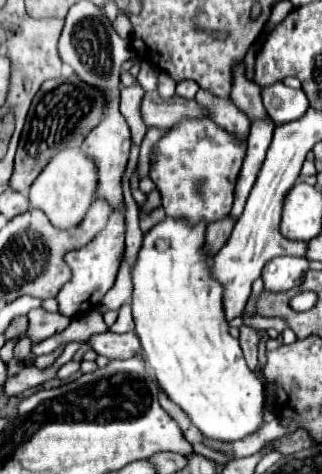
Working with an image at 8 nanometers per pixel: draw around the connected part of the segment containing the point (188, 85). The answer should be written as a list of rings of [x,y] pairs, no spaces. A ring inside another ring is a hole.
[[[182,80],[182,82],[178,82],[178,86],[176,86],[176,94],[178,96],[182,96],[182,98],[186,98],[186,100],[194,100],[194,94],[198,92],[198,84],[194,82],[194,80]]]

